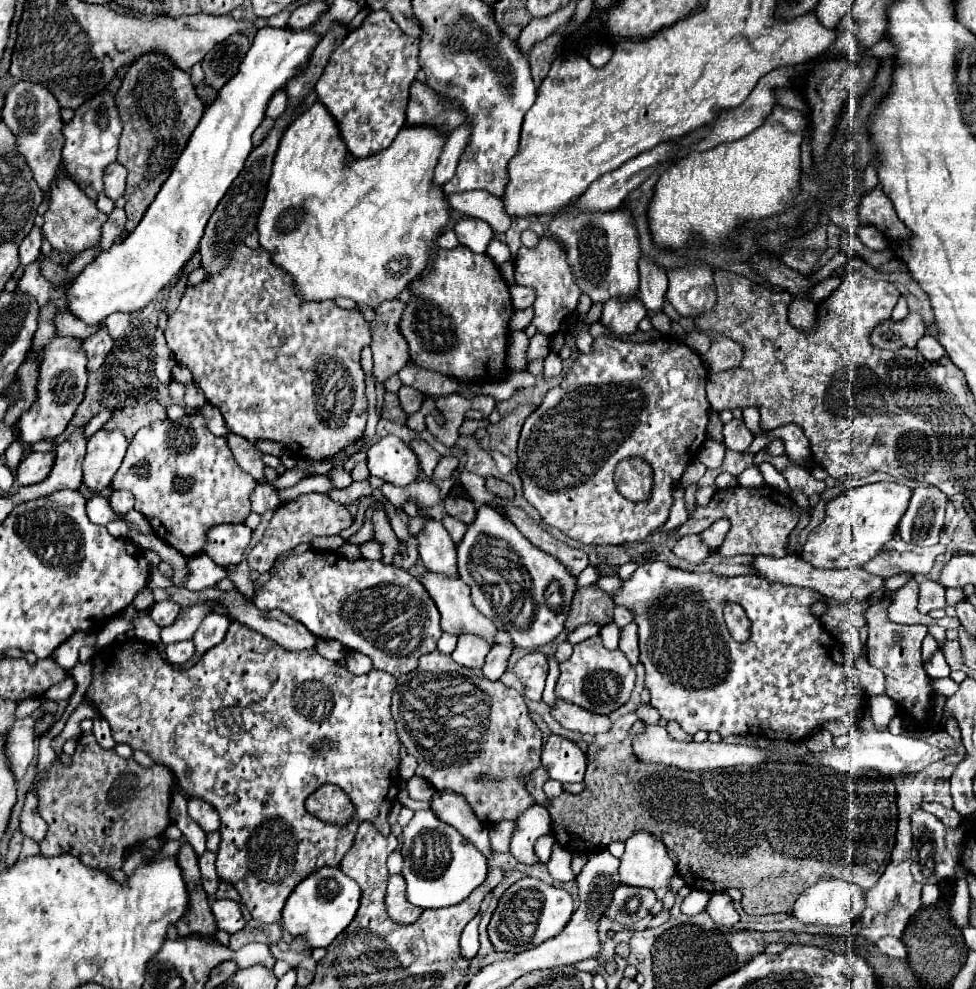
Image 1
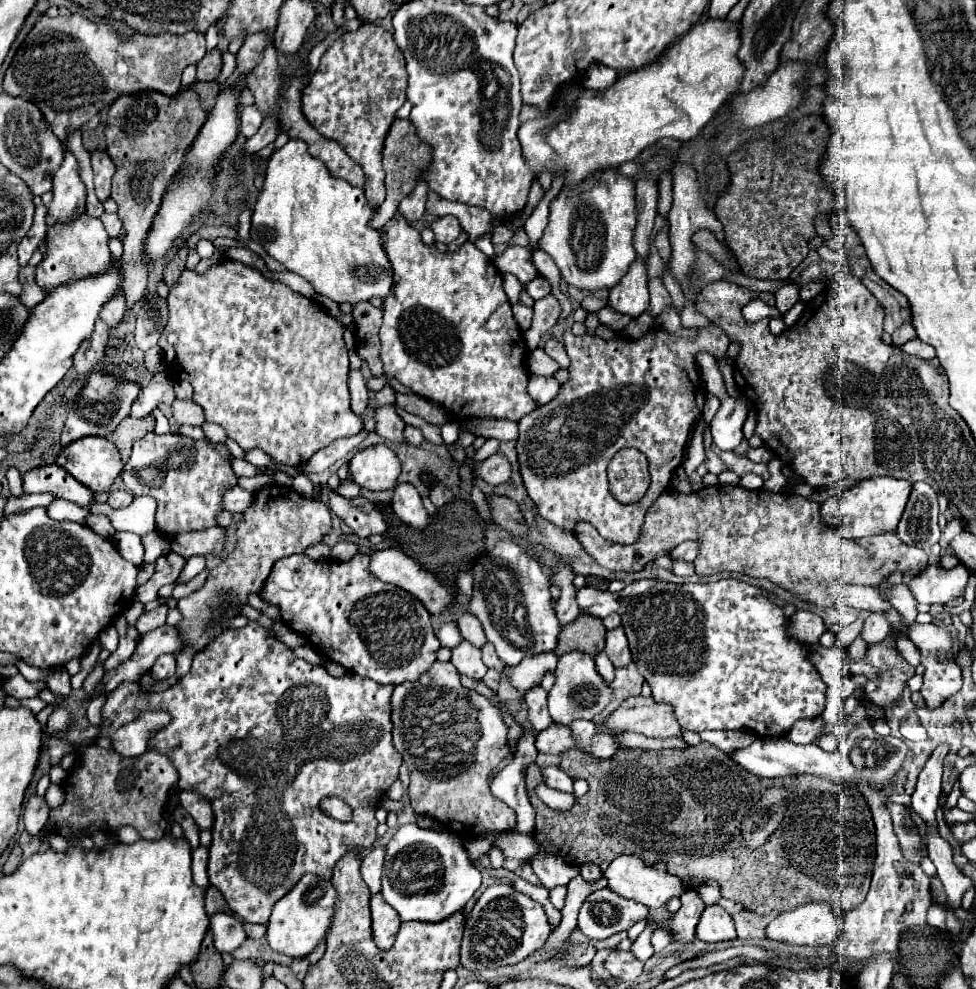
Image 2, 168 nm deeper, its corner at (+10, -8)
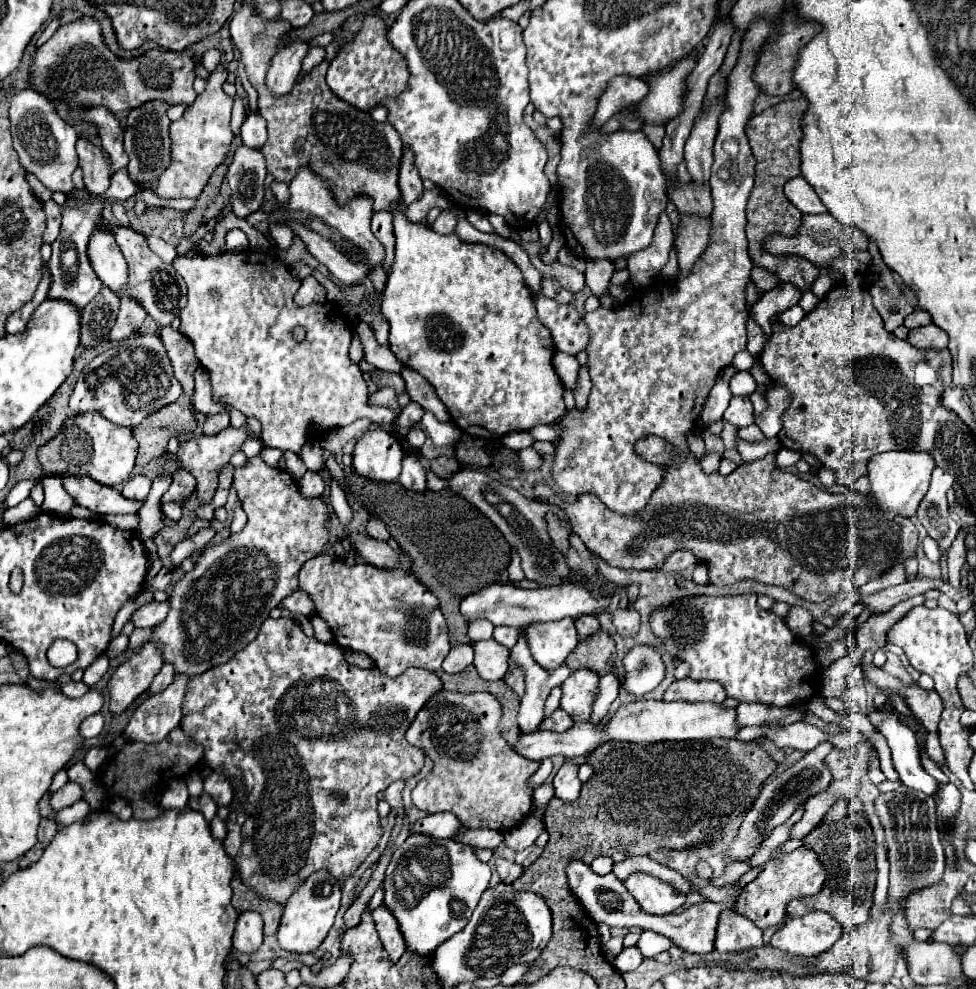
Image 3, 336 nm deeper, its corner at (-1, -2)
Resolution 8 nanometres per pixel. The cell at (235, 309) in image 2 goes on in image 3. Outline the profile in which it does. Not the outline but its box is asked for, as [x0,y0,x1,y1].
[172,252,398,452]

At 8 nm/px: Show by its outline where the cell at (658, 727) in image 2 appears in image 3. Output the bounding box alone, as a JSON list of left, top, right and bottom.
[664,680,728,702]

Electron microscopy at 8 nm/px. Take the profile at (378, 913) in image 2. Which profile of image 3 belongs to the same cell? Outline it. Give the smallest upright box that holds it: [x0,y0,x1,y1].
[372,906,404,964]

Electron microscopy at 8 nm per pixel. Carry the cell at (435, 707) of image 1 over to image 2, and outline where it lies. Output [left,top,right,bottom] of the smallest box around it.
[391,662,515,840]

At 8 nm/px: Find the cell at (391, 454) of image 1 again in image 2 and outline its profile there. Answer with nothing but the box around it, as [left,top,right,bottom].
[349,444,401,490]

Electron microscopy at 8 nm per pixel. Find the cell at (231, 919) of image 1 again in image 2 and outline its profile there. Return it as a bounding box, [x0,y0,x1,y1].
[209,912,247,952]

